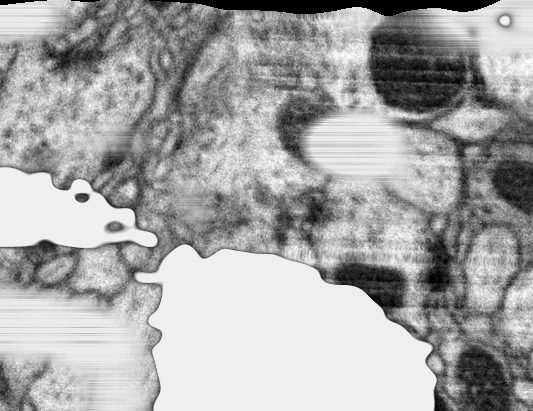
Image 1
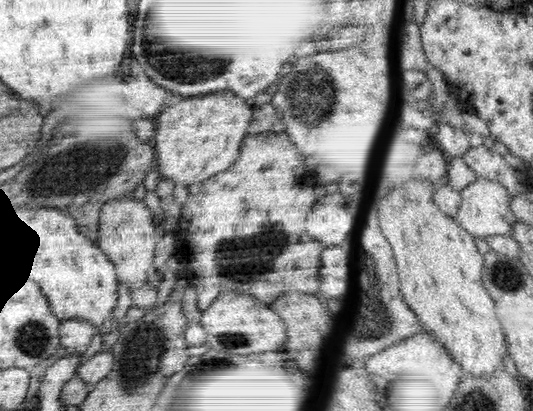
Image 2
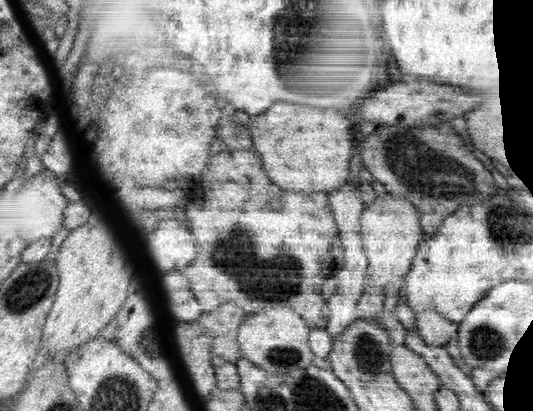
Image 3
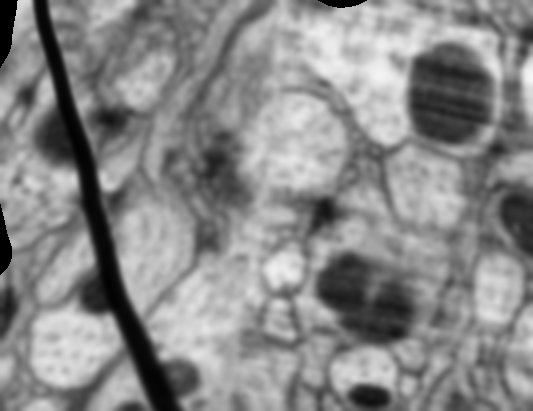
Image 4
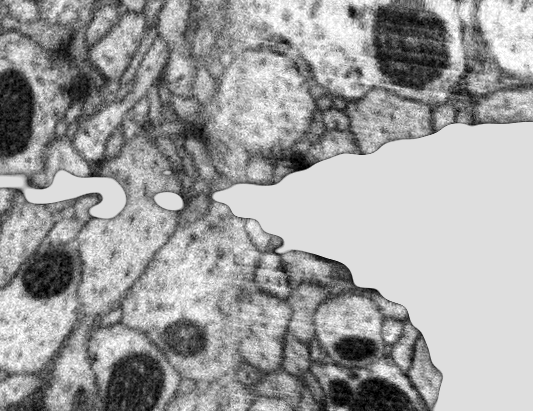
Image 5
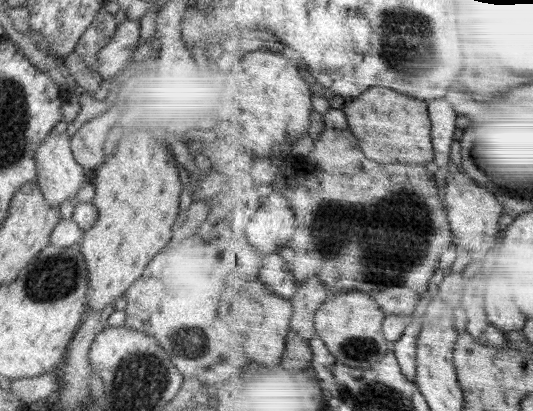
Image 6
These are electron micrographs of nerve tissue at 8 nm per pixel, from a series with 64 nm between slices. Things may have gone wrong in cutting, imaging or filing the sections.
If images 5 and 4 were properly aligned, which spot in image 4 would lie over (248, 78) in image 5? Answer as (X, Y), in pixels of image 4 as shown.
(286, 119)

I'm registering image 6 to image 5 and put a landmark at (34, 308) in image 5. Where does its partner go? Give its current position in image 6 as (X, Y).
(36, 313)

